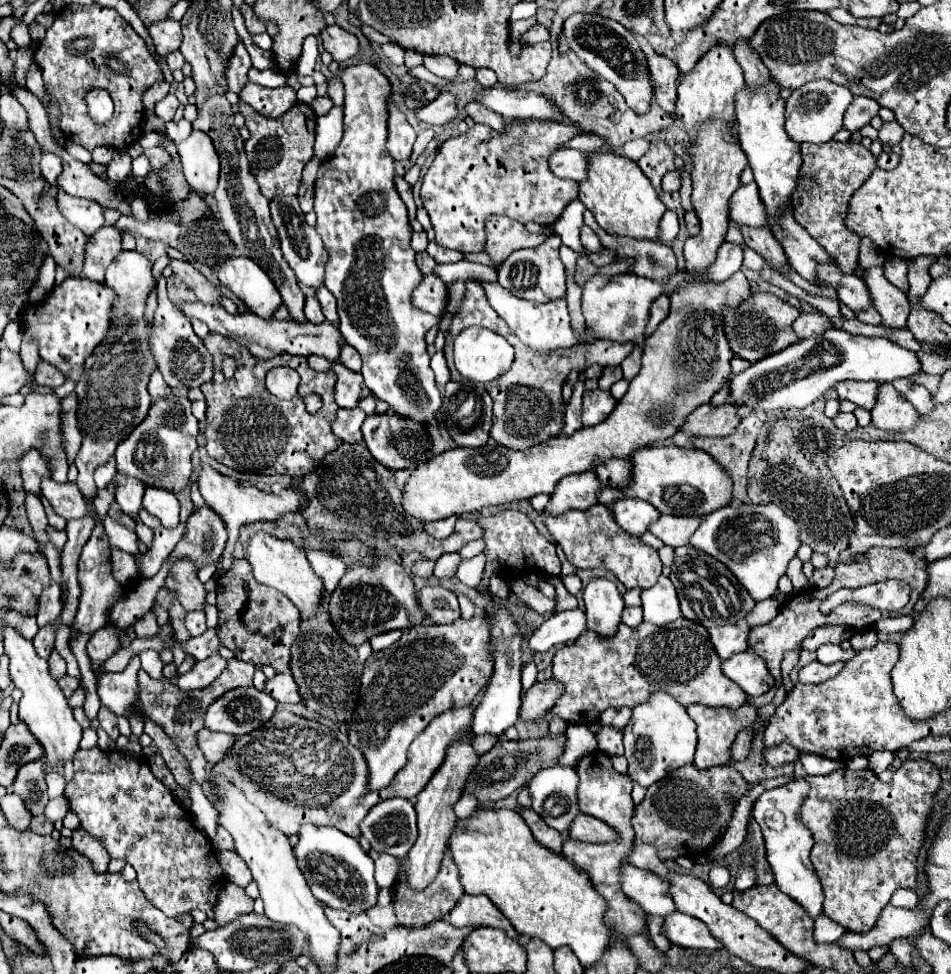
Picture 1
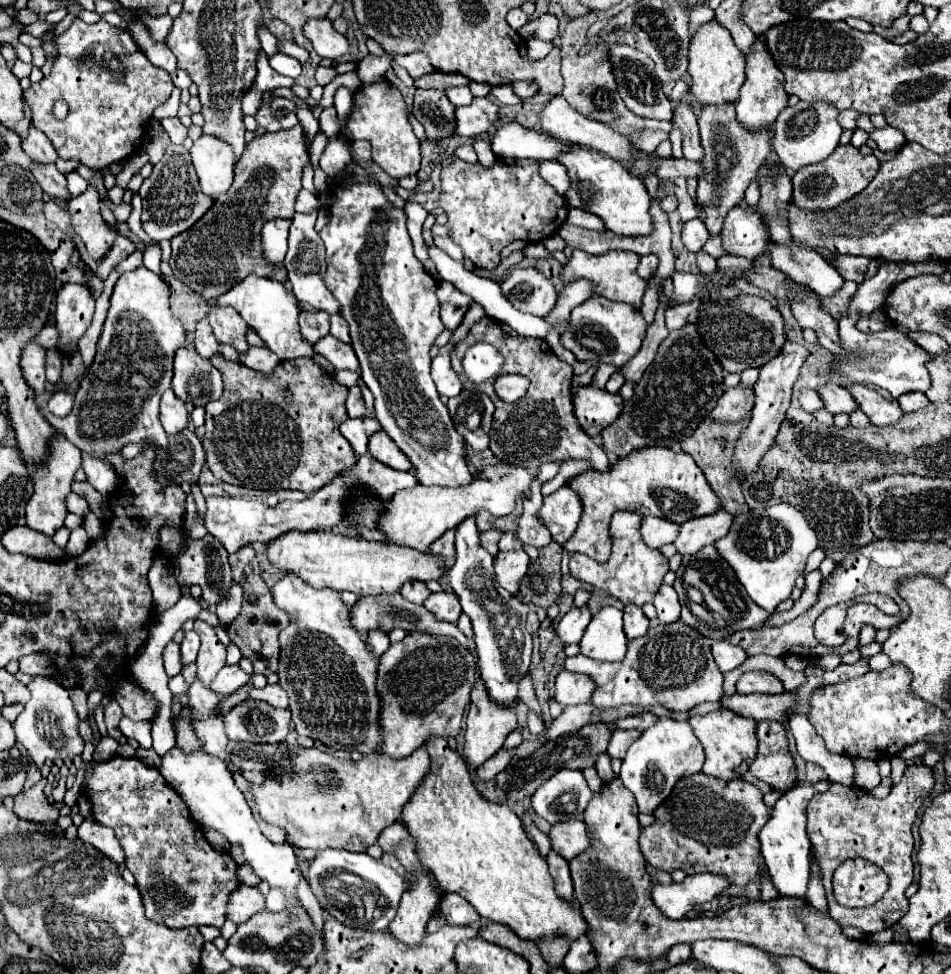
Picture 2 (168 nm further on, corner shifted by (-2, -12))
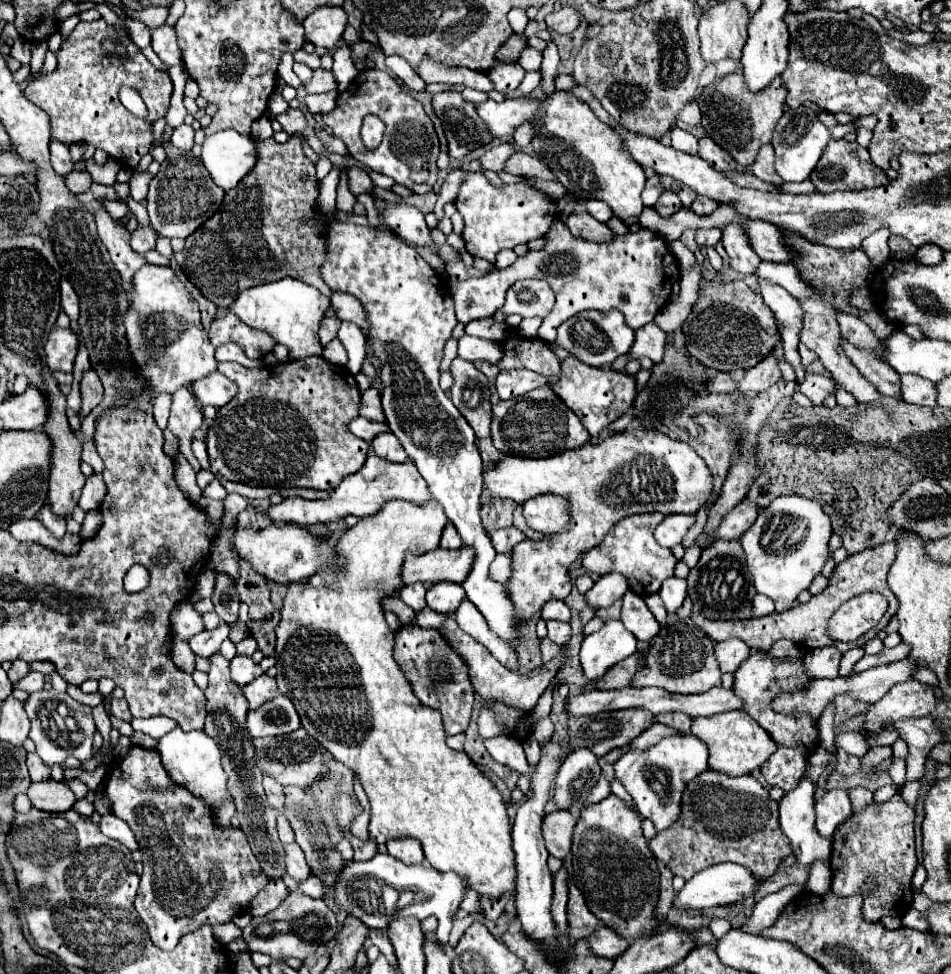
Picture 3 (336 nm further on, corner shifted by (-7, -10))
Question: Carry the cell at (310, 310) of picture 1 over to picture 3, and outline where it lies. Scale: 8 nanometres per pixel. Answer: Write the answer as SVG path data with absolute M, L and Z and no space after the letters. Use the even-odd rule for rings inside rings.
M323 316L321 326L319 326L319 338L321 338L321 344L323 346L337 336L339 324L341 324L341 320L337 316Z

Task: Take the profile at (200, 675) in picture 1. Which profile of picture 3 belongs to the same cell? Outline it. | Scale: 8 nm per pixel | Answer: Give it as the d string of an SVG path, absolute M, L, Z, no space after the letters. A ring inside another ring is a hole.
M235 656L231 660L231 680L235 680L235 684L239 688L247 686L251 680L259 678L261 674L263 674L263 670L259 668L259 664L255 664L247 656Z

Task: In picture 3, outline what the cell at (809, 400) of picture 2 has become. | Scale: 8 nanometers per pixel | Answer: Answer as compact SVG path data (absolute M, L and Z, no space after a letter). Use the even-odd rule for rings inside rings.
M759 282L761 286L761 296L765 304L771 308L775 314L775 320L781 330L781 340L783 340L783 352L785 352L785 362L789 362L795 370L795 382L801 384L805 370L801 366L801 356L797 350L799 344L799 332L801 332L801 320L803 320L803 308L801 304L783 288L777 288L773 284Z

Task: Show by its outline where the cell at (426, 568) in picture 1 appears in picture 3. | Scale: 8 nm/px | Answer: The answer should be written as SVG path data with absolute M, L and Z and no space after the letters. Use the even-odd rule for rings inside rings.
M409 584L409 586L403 586L399 592L401 600L405 604L409 604L415 612L425 608L425 594L427 594L427 590L423 584Z

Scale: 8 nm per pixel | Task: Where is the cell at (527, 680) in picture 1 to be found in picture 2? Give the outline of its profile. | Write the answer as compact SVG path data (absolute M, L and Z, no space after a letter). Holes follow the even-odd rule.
M531 709L528 711L527 727L531 734L540 734L545 730L544 724L541 722L538 715Z

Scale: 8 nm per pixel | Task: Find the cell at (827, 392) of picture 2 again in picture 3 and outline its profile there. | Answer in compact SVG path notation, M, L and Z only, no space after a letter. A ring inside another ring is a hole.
M807 374L805 376L805 382L797 386L799 392L803 392L813 404L821 406L823 400L833 394L837 390L833 378L827 378L827 376L817 376L817 374Z

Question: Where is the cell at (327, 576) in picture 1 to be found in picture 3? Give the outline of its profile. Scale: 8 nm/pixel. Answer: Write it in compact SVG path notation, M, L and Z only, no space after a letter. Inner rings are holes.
M398 595L384 599L382 601L382 607L385 612L395 613L402 626L409 625L415 619L416 613L414 610L405 604Z

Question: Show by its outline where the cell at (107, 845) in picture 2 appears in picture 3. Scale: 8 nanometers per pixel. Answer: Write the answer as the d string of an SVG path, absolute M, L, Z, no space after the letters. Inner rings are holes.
M113 814L101 816L99 830L101 830L105 836L109 836L109 838L119 840L119 842L121 842L123 846L127 846L131 852L137 850L137 840L135 840L133 832L129 830L129 826L127 826L121 818L117 818L117 816L113 816Z

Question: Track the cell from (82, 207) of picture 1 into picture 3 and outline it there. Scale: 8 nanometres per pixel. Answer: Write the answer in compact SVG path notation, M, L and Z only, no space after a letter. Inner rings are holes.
M99 206L93 212L93 216L95 216L99 240L107 246L117 272L127 282L125 288L131 288L129 286L131 276L145 264L143 256L131 250L131 246L129 246L129 230L121 220L111 218L103 206Z

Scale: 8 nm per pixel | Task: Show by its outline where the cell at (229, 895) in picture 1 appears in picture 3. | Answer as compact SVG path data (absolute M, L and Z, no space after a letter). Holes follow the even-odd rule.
M281 878L269 880L269 884L257 896L253 896L249 904L249 912L251 916L265 916L267 912L275 910L285 898L287 898L287 888L283 880Z

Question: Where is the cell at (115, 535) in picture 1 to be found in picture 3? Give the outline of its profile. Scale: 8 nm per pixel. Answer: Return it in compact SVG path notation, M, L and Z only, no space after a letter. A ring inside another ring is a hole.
M153 716L153 718L147 718L147 720L133 718L131 726L133 726L133 730L149 734L151 738L159 740L159 738L163 738L167 732L171 732L175 728L175 720L165 718L165 716Z

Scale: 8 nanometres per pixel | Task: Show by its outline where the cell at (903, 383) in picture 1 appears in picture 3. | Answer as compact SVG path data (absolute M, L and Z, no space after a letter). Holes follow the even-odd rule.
M909 374L909 376L901 376L901 398L909 404L919 404L919 406L935 406L935 384L931 384L929 380Z

